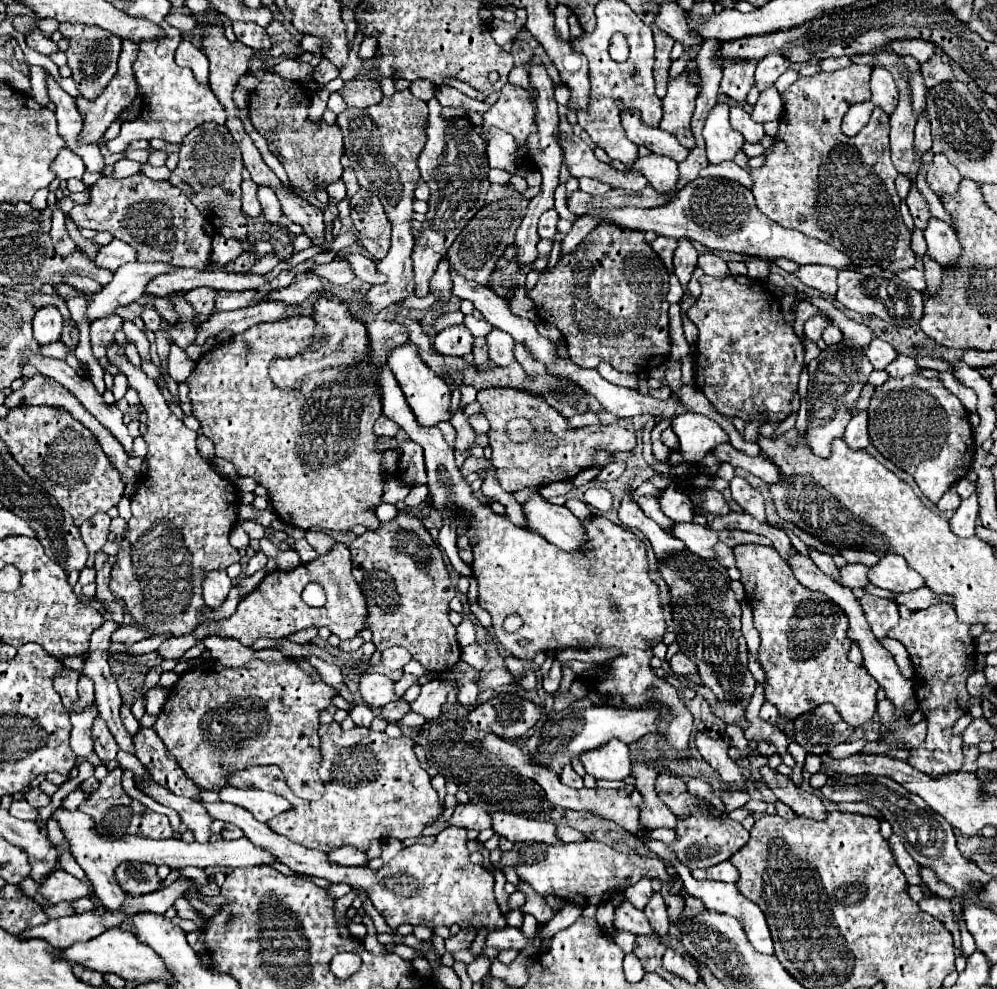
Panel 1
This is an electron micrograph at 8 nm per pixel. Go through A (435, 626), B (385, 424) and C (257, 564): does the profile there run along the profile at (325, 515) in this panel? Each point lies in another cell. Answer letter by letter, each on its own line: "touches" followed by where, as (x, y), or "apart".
A: touches (374, 529)
B: touches (373, 426)
C: apart

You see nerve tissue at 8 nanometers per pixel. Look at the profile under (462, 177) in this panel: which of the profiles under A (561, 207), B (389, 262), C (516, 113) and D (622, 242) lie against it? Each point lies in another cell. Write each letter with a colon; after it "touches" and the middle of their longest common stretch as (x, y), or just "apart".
A: apart
B: touches (425, 141)
C: touches (470, 120)
D: apart

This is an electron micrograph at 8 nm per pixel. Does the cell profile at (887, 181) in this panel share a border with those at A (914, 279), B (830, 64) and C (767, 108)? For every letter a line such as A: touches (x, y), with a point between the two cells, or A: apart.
A: touches (903, 269)
B: touches (836, 69)
C: touches (783, 106)

